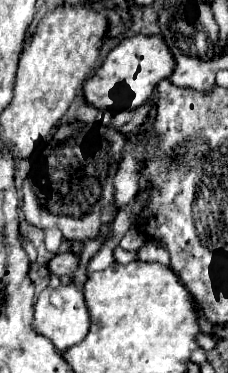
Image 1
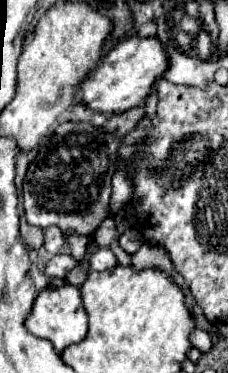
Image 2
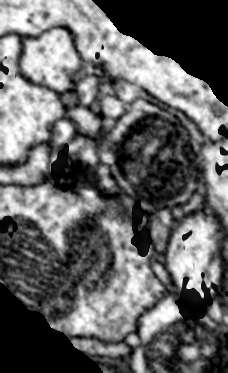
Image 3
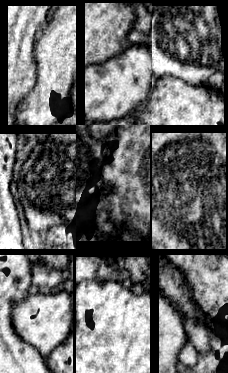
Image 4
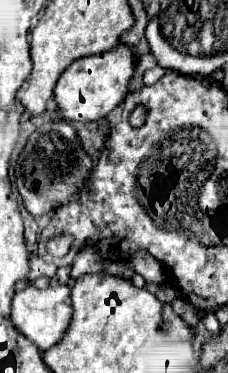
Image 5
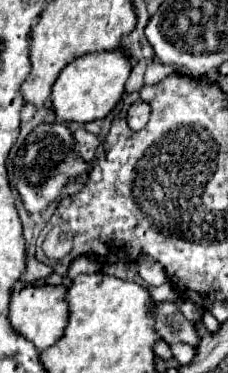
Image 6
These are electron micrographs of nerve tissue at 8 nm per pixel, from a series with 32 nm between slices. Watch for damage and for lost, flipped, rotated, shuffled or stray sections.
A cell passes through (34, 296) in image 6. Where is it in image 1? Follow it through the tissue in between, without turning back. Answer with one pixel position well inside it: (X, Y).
(60, 314)

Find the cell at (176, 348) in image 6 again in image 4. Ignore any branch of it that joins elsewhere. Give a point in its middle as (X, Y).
(189, 355)

